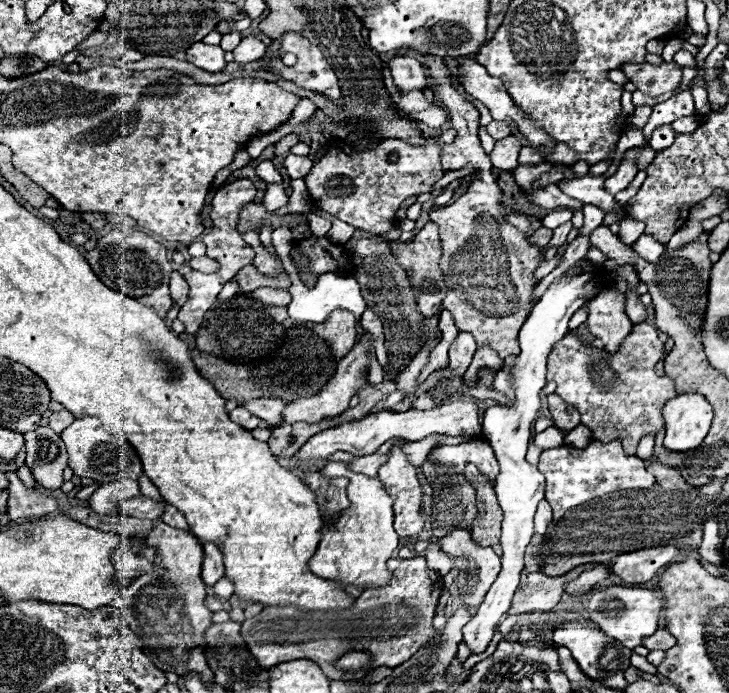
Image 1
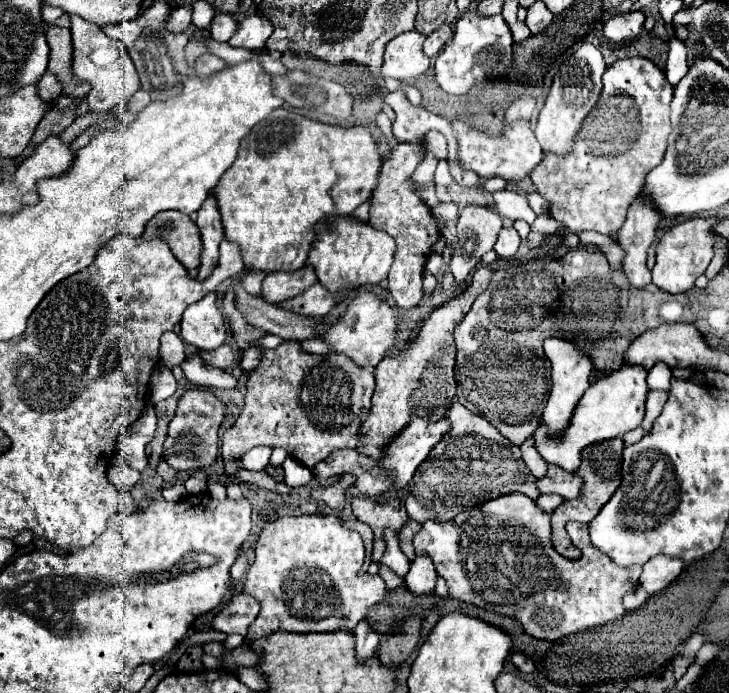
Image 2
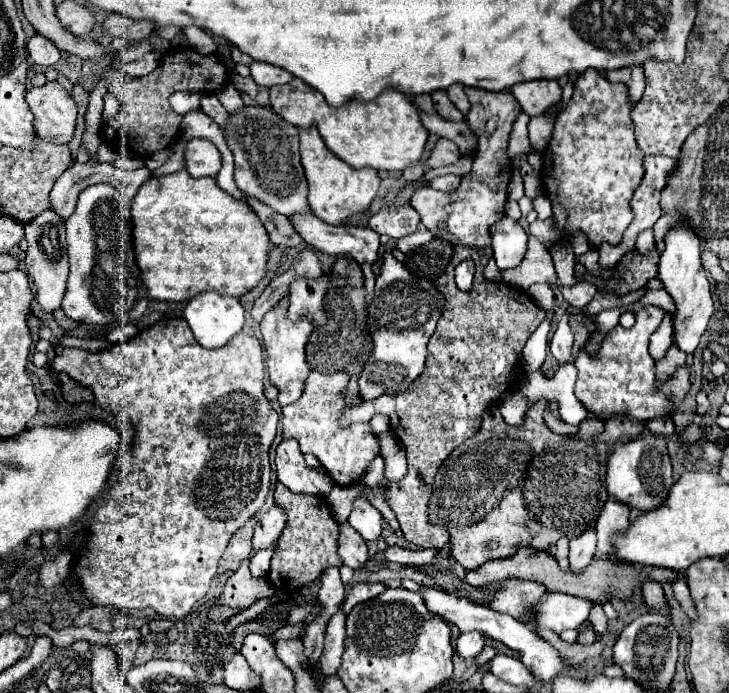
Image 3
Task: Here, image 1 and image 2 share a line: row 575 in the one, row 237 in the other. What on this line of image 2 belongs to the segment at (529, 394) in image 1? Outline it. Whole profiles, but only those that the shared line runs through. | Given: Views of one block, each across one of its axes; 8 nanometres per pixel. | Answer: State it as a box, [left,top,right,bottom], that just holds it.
[494,228,522,258]

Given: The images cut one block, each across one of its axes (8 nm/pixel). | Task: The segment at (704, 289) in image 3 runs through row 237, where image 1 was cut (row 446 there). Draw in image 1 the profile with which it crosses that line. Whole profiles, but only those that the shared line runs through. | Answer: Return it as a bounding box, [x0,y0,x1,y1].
[662,394,712,452]

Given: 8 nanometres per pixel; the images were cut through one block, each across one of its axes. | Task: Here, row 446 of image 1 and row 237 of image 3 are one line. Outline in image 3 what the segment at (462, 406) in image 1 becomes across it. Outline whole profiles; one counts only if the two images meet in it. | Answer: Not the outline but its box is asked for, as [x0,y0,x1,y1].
[288,212,380,264]

